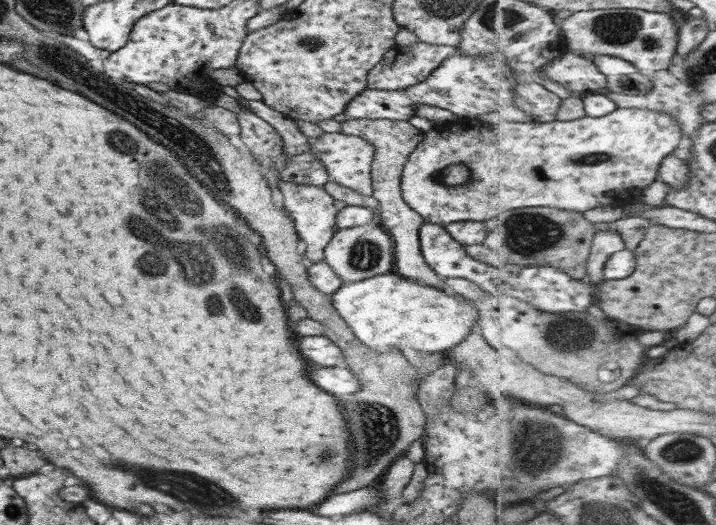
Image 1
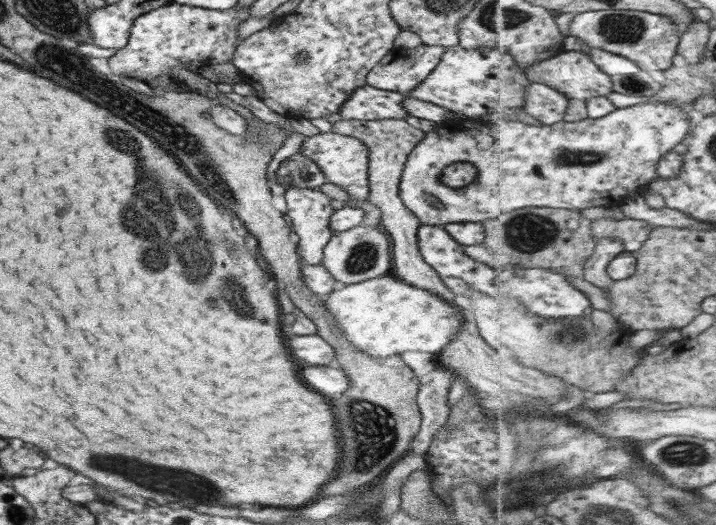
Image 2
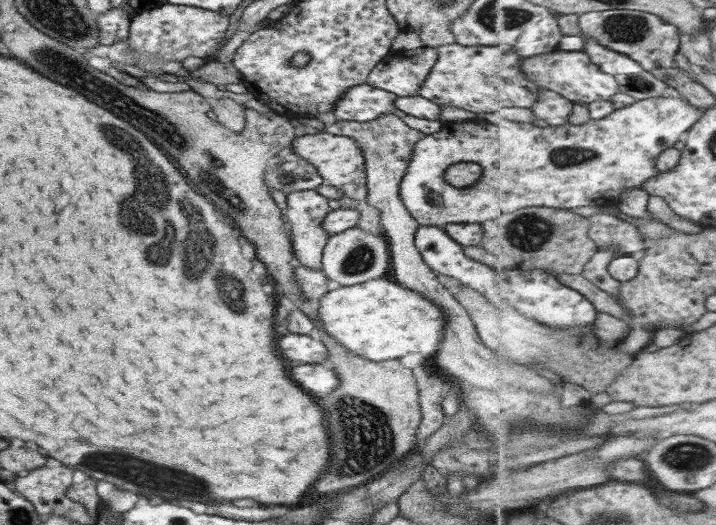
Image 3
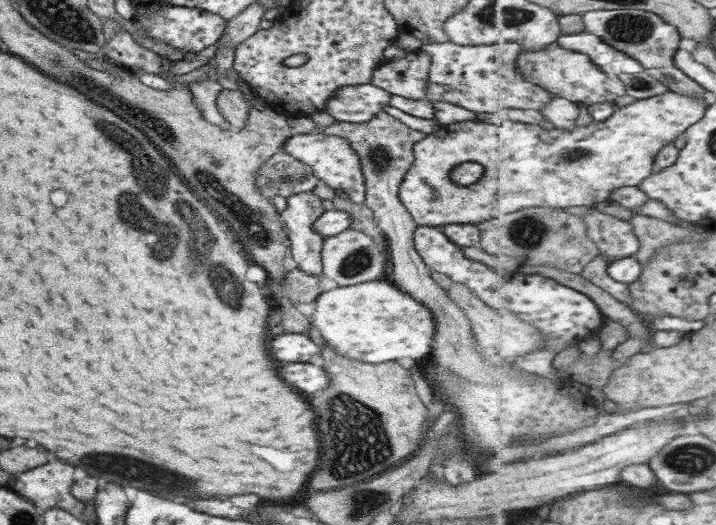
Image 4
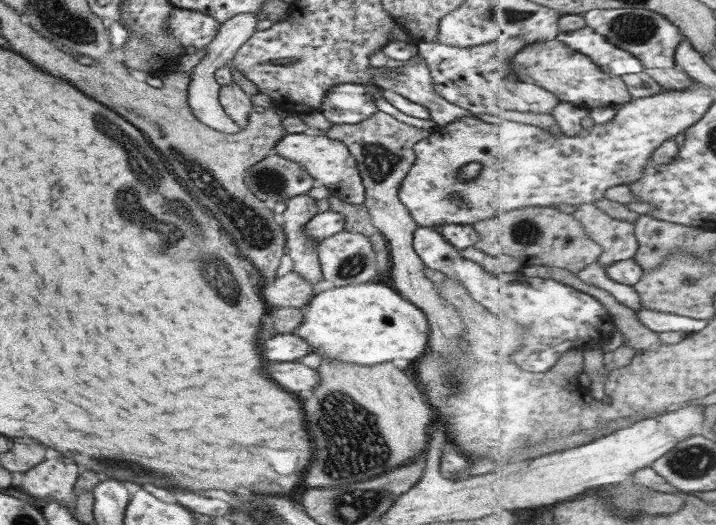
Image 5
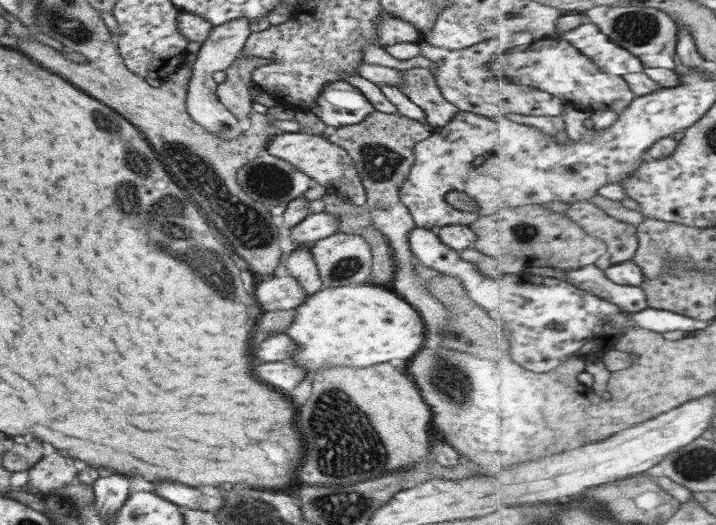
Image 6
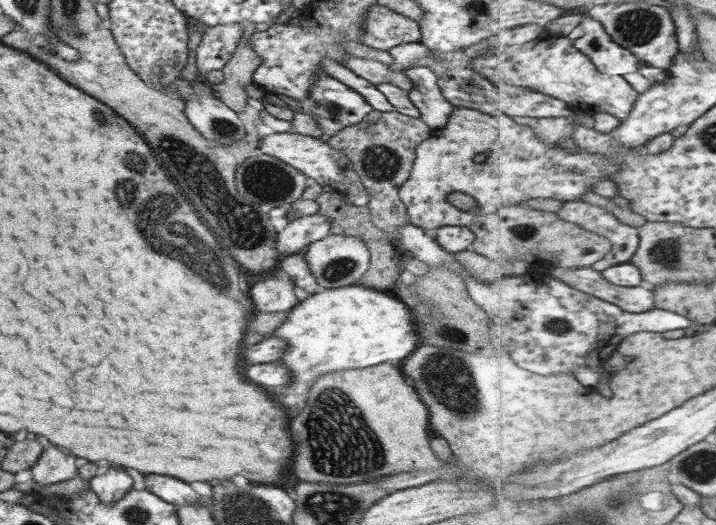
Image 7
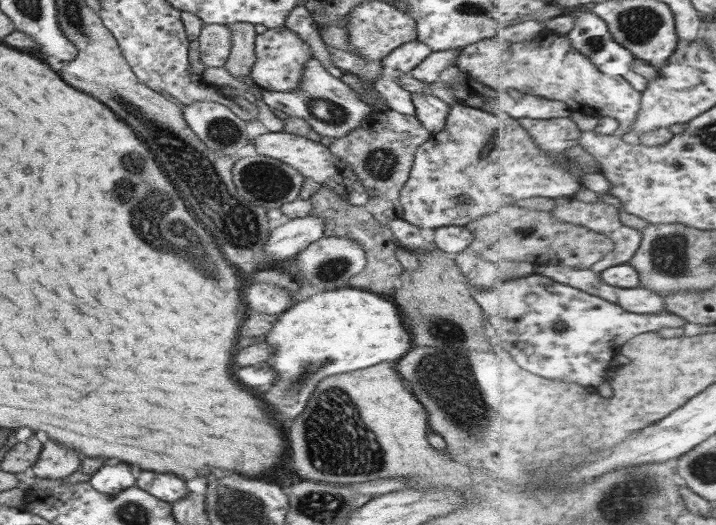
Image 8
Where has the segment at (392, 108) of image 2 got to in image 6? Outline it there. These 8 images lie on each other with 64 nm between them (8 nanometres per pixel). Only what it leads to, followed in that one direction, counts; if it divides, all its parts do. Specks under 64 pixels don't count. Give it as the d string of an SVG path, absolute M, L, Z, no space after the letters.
M342 80L326 84L314 106L308 106L306 111L338 129L362 122L375 109L356 86Z

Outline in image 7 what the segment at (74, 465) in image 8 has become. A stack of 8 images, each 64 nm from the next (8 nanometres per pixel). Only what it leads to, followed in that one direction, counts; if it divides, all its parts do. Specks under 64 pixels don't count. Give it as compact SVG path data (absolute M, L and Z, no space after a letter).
M48 448L36 466L31 466L32 478L36 484L49 486L56 482L66 482L76 476L76 458L60 452L58 448Z

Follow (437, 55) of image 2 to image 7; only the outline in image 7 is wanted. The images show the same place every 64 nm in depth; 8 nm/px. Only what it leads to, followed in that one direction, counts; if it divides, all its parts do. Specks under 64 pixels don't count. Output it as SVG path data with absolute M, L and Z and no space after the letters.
M410 67L404 71L412 80L413 88L407 92L412 104L420 111L420 119L432 130L446 127L455 107L444 99L437 86L437 76L430 67Z

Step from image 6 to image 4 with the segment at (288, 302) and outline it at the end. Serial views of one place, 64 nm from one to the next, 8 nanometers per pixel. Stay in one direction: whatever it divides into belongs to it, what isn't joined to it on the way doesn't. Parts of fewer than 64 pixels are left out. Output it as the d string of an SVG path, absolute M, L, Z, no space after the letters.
M298 268L288 271L282 283L273 284L271 296L274 298L275 305L282 303L284 299L292 304L316 300L322 294L320 277L321 275L308 274L308 271Z

